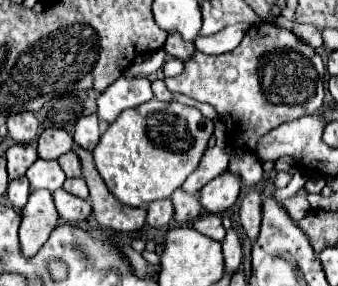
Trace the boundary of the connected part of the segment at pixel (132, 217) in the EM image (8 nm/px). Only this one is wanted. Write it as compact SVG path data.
M73 145L73 149L77 151L83 165L83 179L87 181L89 191L91 191L89 199L93 203L93 213L97 217L97 223L101 227L109 227L113 231L123 231L123 233L139 231L145 225L147 211L143 207L129 207L117 201L107 189L107 185L103 183L101 175L97 173L91 151L85 151L77 145Z

